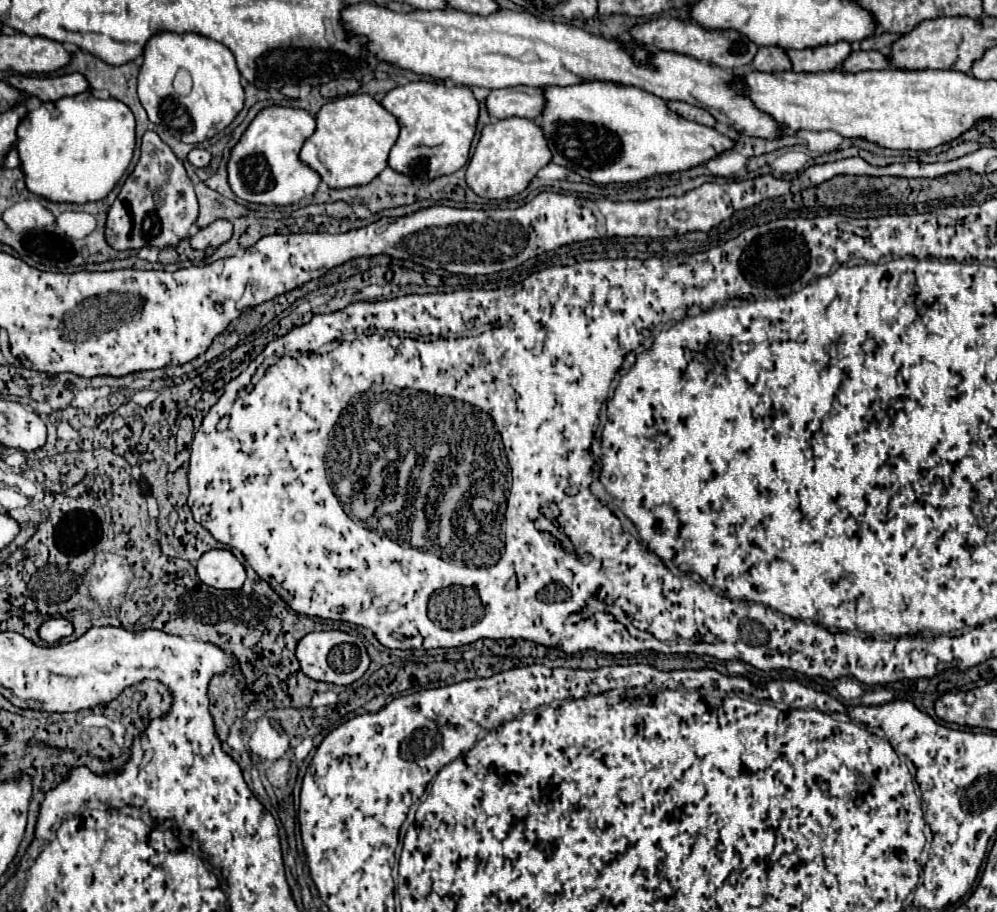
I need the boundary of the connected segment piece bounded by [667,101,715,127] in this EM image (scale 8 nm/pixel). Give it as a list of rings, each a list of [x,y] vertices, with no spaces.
[[[669,101],[667,107],[669,107],[673,113],[681,115],[683,119],[687,119],[687,121],[697,121],[697,123],[701,123],[701,125],[715,127],[713,115],[707,113],[707,111],[701,109],[701,107],[693,107],[693,105],[687,105],[687,103],[683,103],[683,101]]]

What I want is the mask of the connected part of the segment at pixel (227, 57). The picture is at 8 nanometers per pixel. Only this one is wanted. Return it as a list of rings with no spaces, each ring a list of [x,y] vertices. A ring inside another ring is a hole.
[[[157,33],[147,41],[143,51],[139,101],[151,123],[165,127],[181,143],[199,145],[231,125],[243,109],[245,91],[241,87],[241,73],[235,65],[233,53],[223,43],[197,33]],[[179,69],[191,71],[193,77],[193,91],[187,97],[179,97],[173,91],[173,77]]]

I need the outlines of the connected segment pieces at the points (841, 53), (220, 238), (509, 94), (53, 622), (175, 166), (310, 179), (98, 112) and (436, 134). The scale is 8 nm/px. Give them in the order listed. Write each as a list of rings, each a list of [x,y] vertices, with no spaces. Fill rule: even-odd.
[[[839,41],[835,45],[821,45],[815,49],[787,51],[795,73],[821,73],[821,71],[839,69],[849,53],[851,53],[851,45],[845,41]]]
[[[217,219],[209,227],[199,229],[197,235],[193,235],[189,239],[189,243],[191,243],[193,249],[205,251],[207,247],[219,247],[225,241],[229,241],[231,239],[231,233],[233,233],[233,225],[227,219]]]
[[[517,85],[507,89],[495,89],[487,97],[489,115],[497,119],[537,119],[537,115],[541,115],[541,107],[545,107],[545,95],[541,95],[539,87]]]
[[[49,619],[39,629],[41,639],[45,639],[47,643],[57,643],[63,637],[69,637],[71,633],[73,633],[73,623],[69,623],[67,619]]]
[[[147,131],[141,143],[141,159],[135,171],[123,183],[115,203],[107,215],[105,237],[113,249],[141,249],[147,245],[177,245],[189,235],[197,219],[197,197],[183,163],[159,139],[155,131]]]
[[[269,107],[263,109],[247,127],[241,141],[233,147],[229,159],[229,185],[233,193],[249,203],[261,205],[291,205],[303,197],[315,195],[321,183],[321,175],[309,165],[301,163],[299,151],[305,139],[313,135],[317,121],[303,109]]]
[[[81,93],[81,95],[73,95],[73,97],[65,97],[59,101],[49,101],[49,103],[41,103],[39,109],[29,111],[29,115],[19,123],[17,127],[17,151],[19,151],[19,159],[21,159],[21,169],[25,173],[25,183],[27,189],[35,195],[41,195],[49,201],[57,201],[57,203],[89,203],[89,201],[99,201],[105,199],[113,187],[119,183],[119,179],[123,177],[123,173],[127,171],[131,157],[133,157],[133,149],[136,148],[136,121],[133,113],[129,111],[129,107],[125,107],[125,103],[117,101],[117,99],[97,99],[91,93]]]
[[[411,81],[389,91],[381,103],[401,125],[401,135],[389,153],[389,167],[397,173],[437,179],[455,173],[469,161],[469,145],[479,121],[479,101],[469,87],[445,81]]]

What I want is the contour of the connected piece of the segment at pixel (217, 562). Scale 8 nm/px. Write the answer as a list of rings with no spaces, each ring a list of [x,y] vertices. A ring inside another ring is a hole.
[[[227,549],[203,553],[197,563],[197,575],[205,585],[215,589],[241,589],[247,579],[245,567]]]

